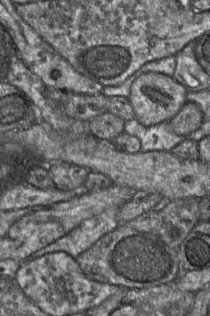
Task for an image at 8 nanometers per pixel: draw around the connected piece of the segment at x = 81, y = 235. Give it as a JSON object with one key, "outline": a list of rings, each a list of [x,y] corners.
{"outline":[[[111,206],[99,215],[83,221],[65,236],[33,253],[27,260],[37,259],[54,252],[66,252],[76,259],[101,237],[120,225],[119,209],[118,206]]]}

